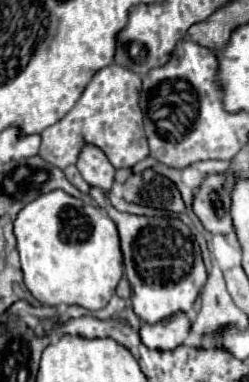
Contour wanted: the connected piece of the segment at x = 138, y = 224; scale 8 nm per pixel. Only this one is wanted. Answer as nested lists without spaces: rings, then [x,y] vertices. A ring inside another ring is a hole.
[[[90,186],[88,194],[118,226],[126,268],[124,272],[132,288],[132,304],[138,318],[146,324],[156,324],[174,312],[188,312],[208,278],[200,246],[194,240],[190,228],[178,218],[150,218],[118,212],[108,202],[102,188]]]

